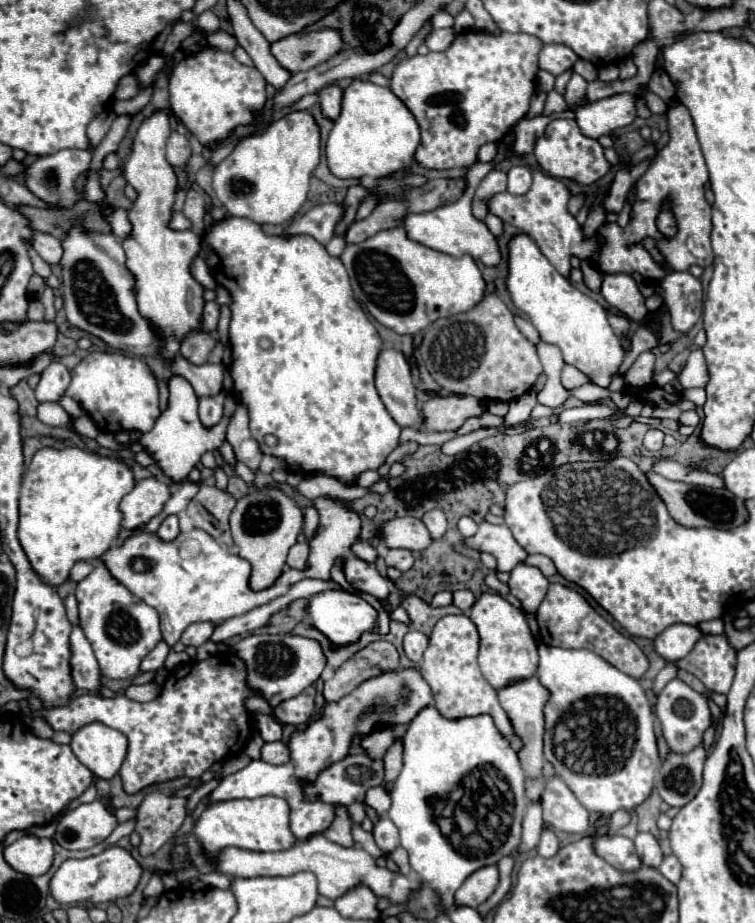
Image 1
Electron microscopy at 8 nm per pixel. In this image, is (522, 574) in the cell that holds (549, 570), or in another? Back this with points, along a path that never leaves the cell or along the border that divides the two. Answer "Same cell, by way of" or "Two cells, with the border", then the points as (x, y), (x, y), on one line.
Two cells, with the border (524, 563), (527, 564), (527, 566), (534, 566), (535, 568), (538, 568), (546, 577), (548, 577)

